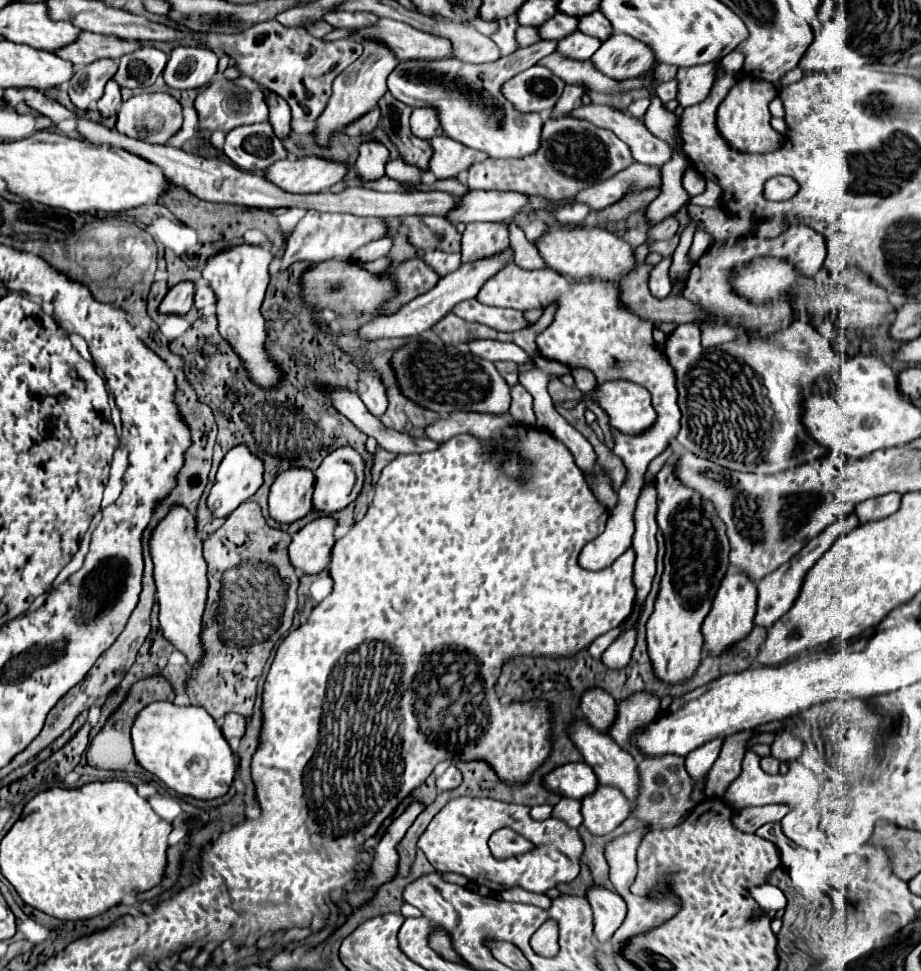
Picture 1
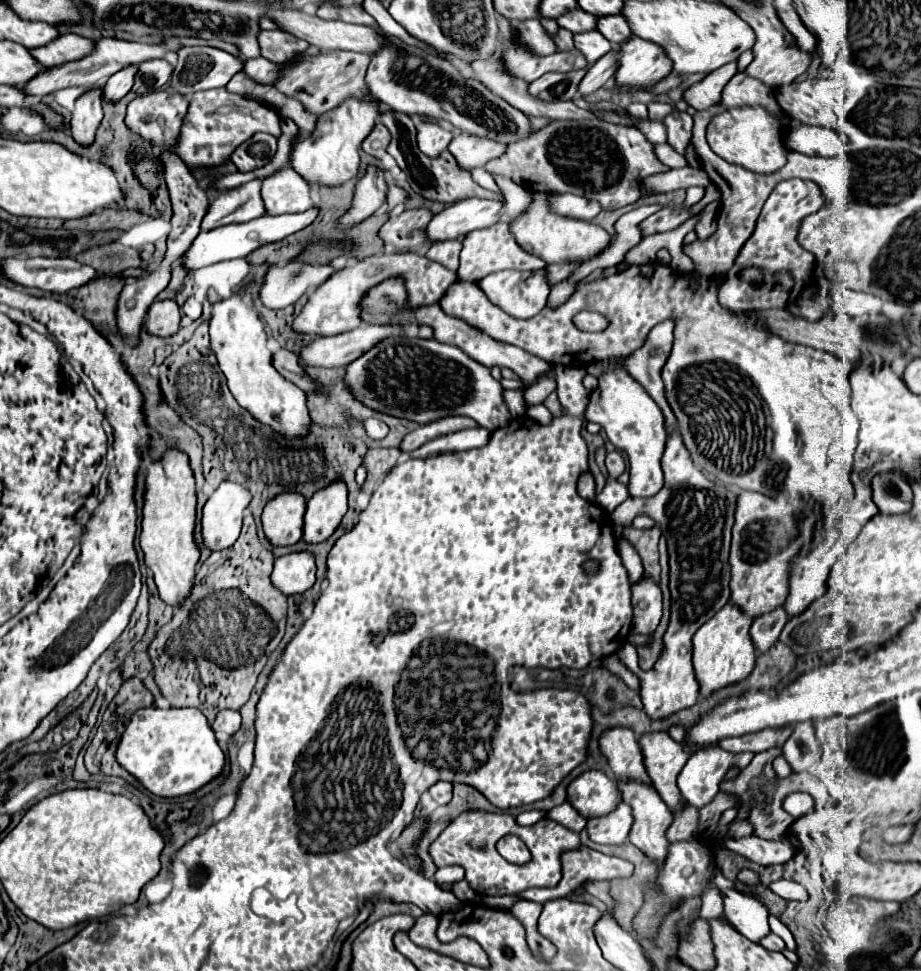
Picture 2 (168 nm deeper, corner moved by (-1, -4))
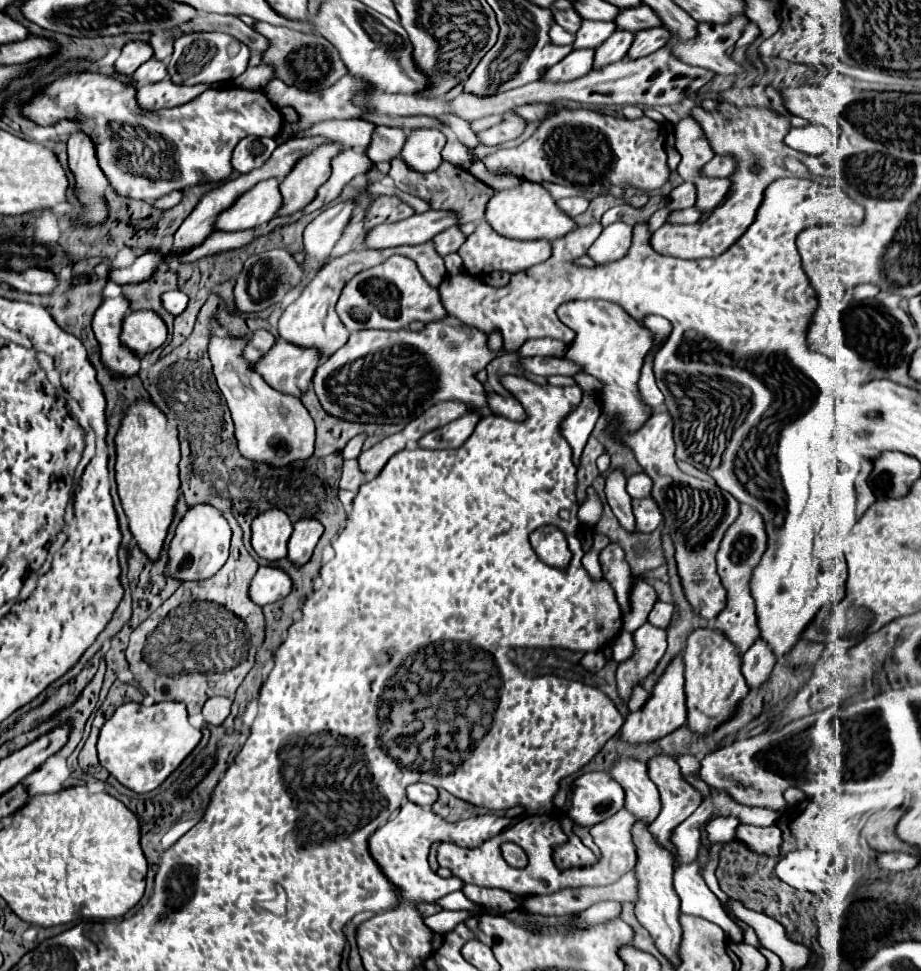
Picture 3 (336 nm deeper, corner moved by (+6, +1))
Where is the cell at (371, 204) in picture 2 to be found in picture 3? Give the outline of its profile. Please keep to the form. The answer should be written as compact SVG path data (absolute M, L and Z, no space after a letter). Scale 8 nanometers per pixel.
M345 201L345 203L337 203L335 207L327 207L317 219L313 219L303 235L303 247L305 247L305 261L301 263L303 273L305 273L305 281L309 281L309 277L319 271L327 259L331 257L331 249L333 245L339 241L339 237L343 235L351 213L353 213L353 203Z

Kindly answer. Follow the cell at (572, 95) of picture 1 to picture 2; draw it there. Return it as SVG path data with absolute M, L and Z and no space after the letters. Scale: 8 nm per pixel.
M612 50L610 54L602 56L602 60L598 60L596 64L592 64L586 72L586 76L580 80L578 84L578 94L586 96L596 92L598 88L602 88L616 72L616 50Z

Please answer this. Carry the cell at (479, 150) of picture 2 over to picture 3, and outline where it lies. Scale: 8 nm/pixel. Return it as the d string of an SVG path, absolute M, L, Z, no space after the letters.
M515 111L503 113L501 119L503 121L499 125L493 125L493 127L479 133L479 139L485 145L501 145L501 143L515 141L527 127L527 121L523 117L519 117Z

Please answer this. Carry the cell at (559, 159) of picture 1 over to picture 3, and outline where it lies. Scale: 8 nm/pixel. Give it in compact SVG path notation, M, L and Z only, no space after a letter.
M561 109L553 113L549 119L541 121L537 131L527 141L523 141L517 147L499 149L497 153L485 157L483 163L487 169L505 167L511 173L515 173L519 179L533 181L533 183L551 181L567 187L589 189L595 193L611 193L615 197L623 197L623 189L629 185L651 191L651 189L659 189L669 179L665 137L667 137L667 129L649 117L625 119L625 117L603 115L593 109Z

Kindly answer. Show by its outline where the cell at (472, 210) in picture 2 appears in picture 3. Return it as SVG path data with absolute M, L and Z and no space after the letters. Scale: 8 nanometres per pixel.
M433 211L411 215L399 223L383 223L371 233L365 233L367 249L387 249L399 245L421 245L433 239L437 233L457 225L457 215L451 211Z

